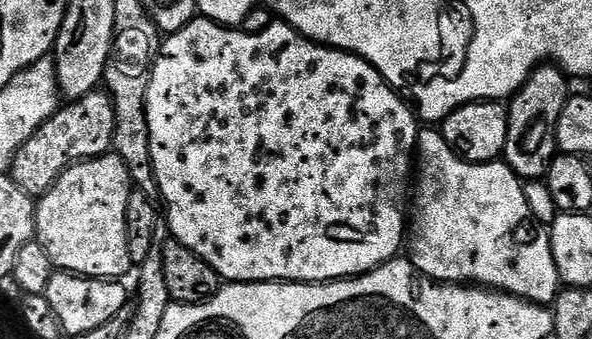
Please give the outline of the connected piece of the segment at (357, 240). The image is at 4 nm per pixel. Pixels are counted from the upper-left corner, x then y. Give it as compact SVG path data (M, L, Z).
M194 19L192 23L180 29L178 33L168 34L161 42L159 53L160 56L153 62L149 75L149 86L147 87L147 127L151 131L151 159L153 160L159 197L160 200L163 199L169 204L167 228L172 240L183 243L183 247L195 251L195 255L199 255L199 259L211 263L214 271L229 283L256 283L258 281L324 283L326 281L343 281L351 277L362 277L364 273L370 273L372 269L378 269L386 261L394 260L400 254L397 253L400 249L402 252L407 241L407 206L411 201L411 174L415 169L419 121L414 110L407 104L406 98L402 97L396 89L392 89L381 78L376 67L353 53L344 53L341 49L330 49L328 45L318 45L310 41L308 37L302 37L297 30L284 23L270 24L269 28L264 29L262 33L247 33L240 28L218 25L217 22L208 19Z

